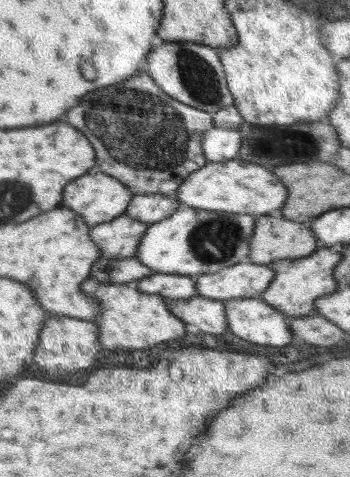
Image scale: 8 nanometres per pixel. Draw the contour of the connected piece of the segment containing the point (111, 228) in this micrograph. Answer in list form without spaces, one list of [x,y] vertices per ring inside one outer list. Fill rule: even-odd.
[[[121,214],[115,219],[91,226],[89,238],[99,246],[102,257],[134,258],[149,224]]]

